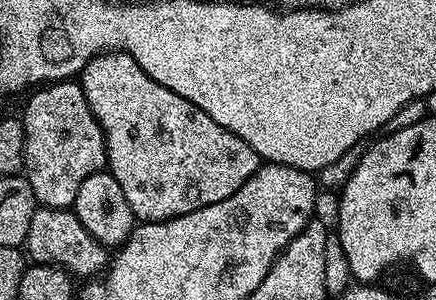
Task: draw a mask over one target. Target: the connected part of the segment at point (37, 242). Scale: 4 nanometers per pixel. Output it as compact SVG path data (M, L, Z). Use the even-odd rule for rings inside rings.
M39 206L35 210L32 225L28 225L24 251L34 263L53 263L69 271L74 277L94 277L105 272L108 267L107 248L100 241L96 241L96 237L92 237L92 233L88 233L84 225L80 225L73 210L65 207Z

